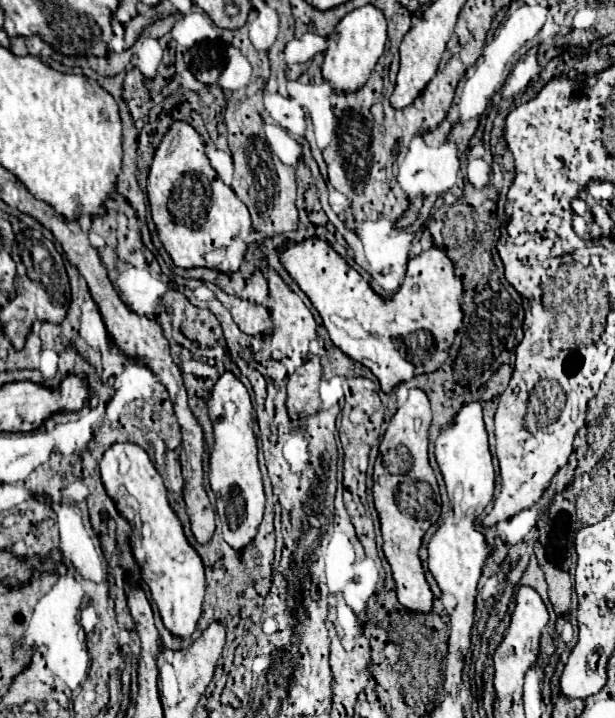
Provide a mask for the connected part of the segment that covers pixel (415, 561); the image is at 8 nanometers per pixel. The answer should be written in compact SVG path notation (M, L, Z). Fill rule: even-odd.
M408 396L394 414L380 444L380 462L374 464L374 502L382 522L384 554L392 566L398 600L406 610L428 614L434 594L426 582L418 550L428 528L440 518L442 498L428 460L428 428L432 410L426 396ZM406 456L412 460L406 470Z

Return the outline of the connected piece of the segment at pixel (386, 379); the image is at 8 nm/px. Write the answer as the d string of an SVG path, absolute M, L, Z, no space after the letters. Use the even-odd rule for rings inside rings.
M312 238L312 240L304 240L300 244L284 242L282 264L286 266L286 270L290 272L294 282L302 288L302 292L306 292L306 296L310 298L314 308L324 318L324 326L326 326L332 342L344 354L352 356L352 360L370 368L372 374L380 380L380 386L386 394L392 392L398 384L408 382L410 378L414 378L418 374L436 372L448 360L446 351L450 350L454 336L464 326L464 312L460 308L462 282L460 282L460 278L454 276L450 258L438 248L430 248L408 262L408 272L406 272L400 292L386 302L380 296L376 296L372 290L368 290L368 286L366 286L366 290L360 292L362 300L358 300L358 296L356 296L358 290L352 290L350 282L364 282L364 278L354 268L350 268L346 264L346 260L338 252L334 252L326 240Z

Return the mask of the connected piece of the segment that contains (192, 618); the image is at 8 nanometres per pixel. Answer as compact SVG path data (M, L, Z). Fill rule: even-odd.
M132 442L110 446L104 452L100 470L102 470L102 483L111 498L124 497L126 505L135 511L138 502L140 520L132 528L130 538L132 554L142 570L144 582L150 586L152 598L158 604L164 626L176 636L190 636L196 630L196 622L202 612L202 598L206 590L204 566L194 546L186 540L176 512L170 508L168 490L162 482L162 476L154 468L150 456L138 444ZM110 488L117 489L112 491L117 492L117 495L111 494Z

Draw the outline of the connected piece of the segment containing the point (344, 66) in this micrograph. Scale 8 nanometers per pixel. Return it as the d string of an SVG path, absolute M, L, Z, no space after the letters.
M368 4L350 12L340 20L336 30L328 36L328 50L324 54L322 78L332 86L334 92L340 94L360 90L368 82L378 58L382 56L384 44L386 44L386 20L376 6Z

